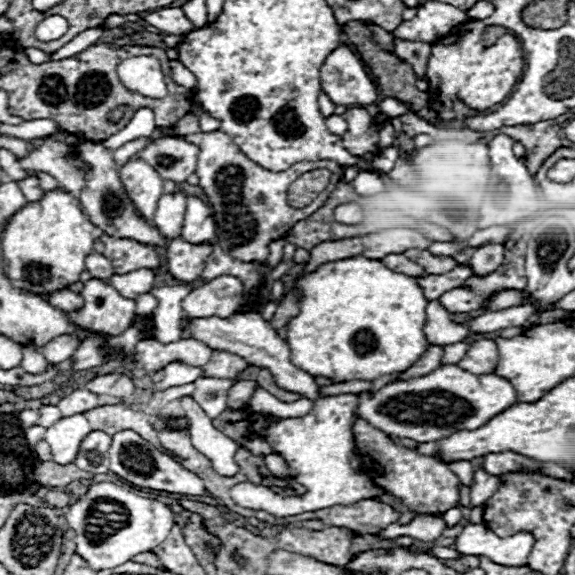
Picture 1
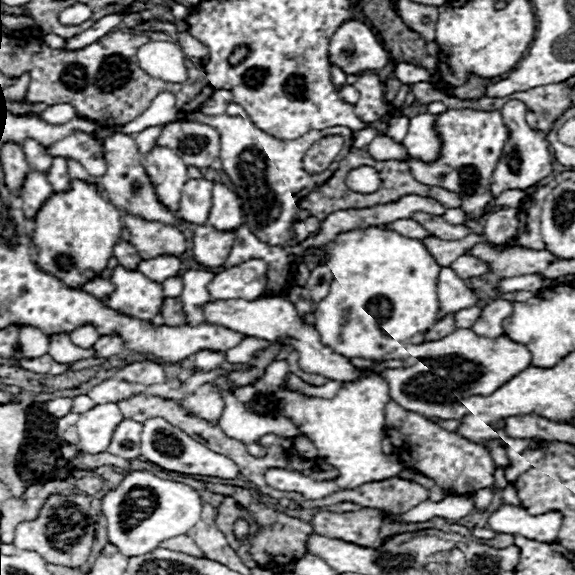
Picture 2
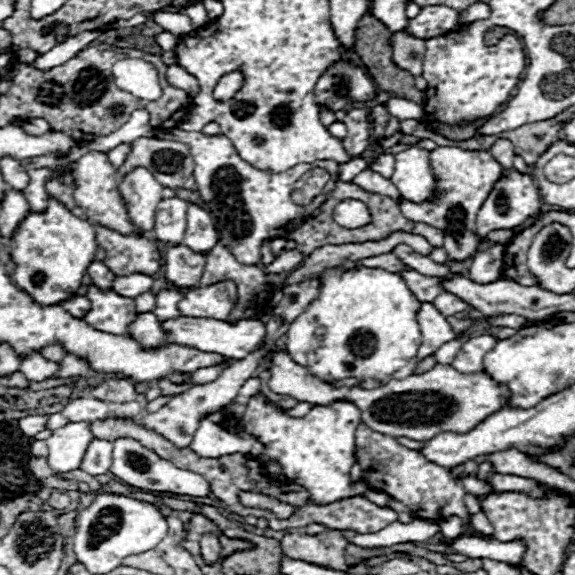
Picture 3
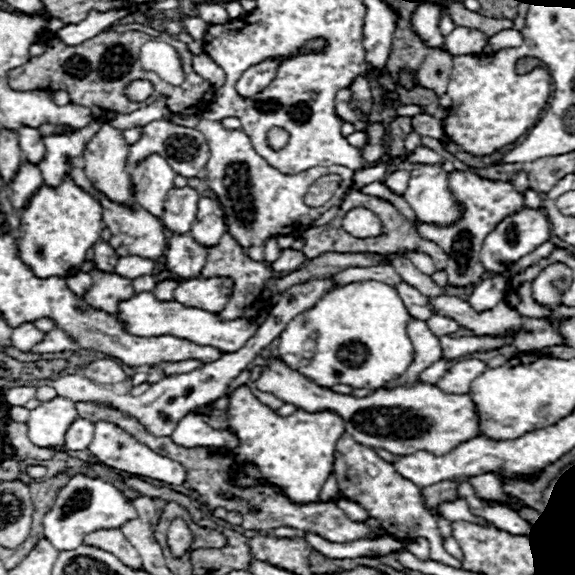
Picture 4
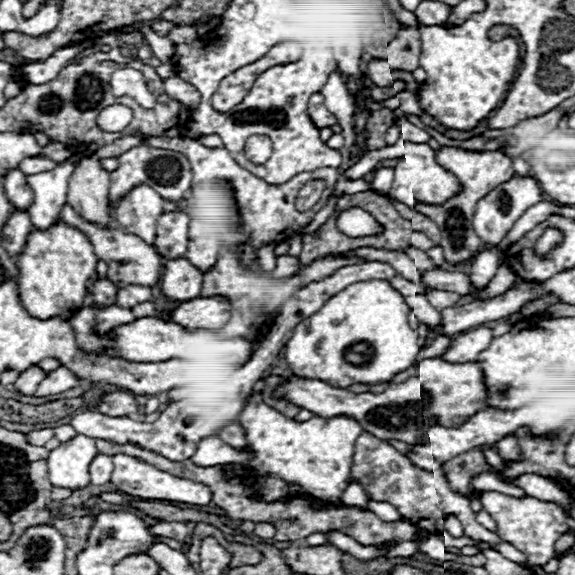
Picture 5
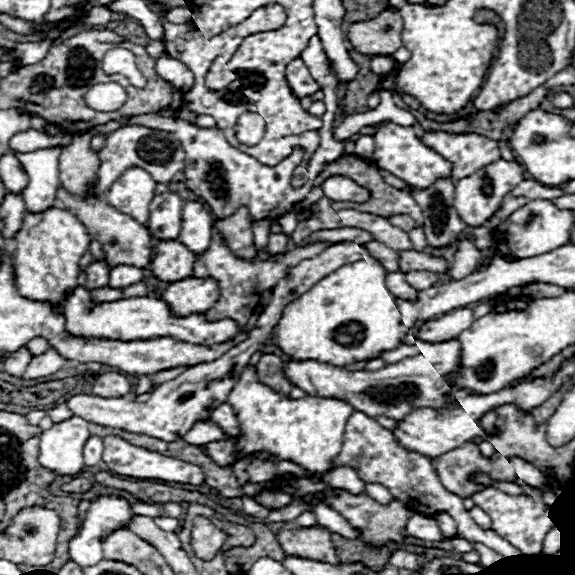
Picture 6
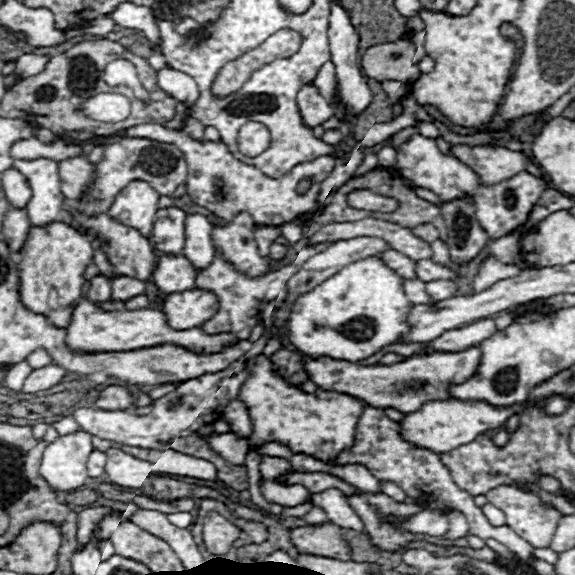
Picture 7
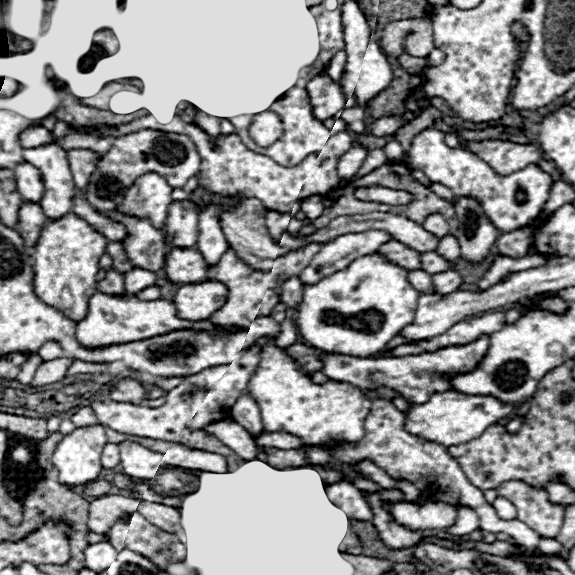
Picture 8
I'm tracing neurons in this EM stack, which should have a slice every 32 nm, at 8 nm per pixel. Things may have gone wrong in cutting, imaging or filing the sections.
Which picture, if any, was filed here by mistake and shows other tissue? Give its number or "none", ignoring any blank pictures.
none

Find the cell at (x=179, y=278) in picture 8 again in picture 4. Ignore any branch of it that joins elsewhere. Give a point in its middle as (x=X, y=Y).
(x=186, y=259)

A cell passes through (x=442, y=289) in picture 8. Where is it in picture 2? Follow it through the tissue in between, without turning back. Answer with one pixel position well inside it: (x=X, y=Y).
(x=468, y=266)

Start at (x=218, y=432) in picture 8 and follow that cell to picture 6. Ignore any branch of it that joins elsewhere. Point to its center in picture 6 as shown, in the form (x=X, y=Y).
(x=224, y=453)

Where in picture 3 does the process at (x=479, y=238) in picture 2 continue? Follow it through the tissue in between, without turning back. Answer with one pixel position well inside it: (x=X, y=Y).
(x=427, y=288)

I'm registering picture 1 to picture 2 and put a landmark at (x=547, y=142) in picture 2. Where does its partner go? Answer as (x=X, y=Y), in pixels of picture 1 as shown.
(x=534, y=179)

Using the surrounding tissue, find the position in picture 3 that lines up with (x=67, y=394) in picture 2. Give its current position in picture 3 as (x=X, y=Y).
(x=38, y=408)

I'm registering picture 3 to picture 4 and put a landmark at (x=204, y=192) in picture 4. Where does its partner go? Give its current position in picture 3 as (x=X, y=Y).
(x=193, y=203)

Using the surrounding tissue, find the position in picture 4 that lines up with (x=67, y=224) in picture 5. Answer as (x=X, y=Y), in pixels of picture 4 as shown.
(x=78, y=190)

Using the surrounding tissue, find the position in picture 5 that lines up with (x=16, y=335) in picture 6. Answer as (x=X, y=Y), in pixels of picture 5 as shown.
(x=24, y=356)

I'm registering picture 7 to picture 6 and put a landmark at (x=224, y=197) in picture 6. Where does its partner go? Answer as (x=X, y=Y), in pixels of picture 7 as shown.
(x=227, y=208)

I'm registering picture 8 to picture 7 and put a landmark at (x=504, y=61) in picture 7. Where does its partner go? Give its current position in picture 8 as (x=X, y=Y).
(x=513, y=52)

